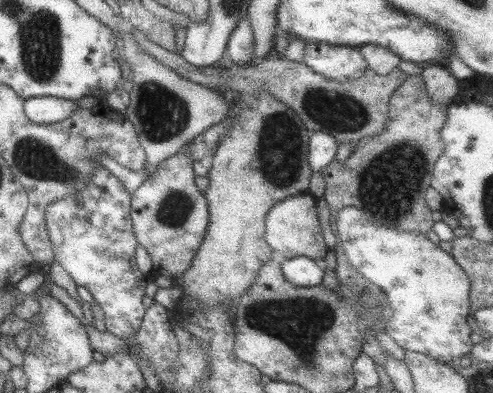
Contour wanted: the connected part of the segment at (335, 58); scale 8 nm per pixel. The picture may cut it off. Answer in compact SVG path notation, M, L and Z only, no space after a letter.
M308 42L301 60L312 72L338 82L354 80L368 68L357 47Z

